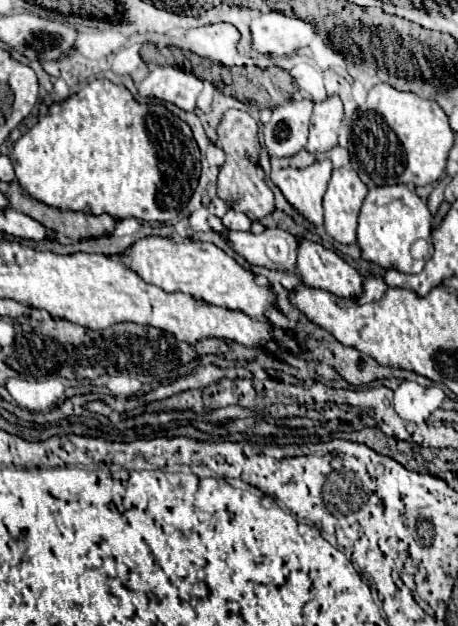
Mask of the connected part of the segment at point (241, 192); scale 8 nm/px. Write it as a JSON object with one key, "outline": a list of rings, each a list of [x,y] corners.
{"outline":[[[228,109],[222,115],[216,133],[218,133],[216,145],[226,155],[226,161],[220,167],[220,175],[218,175],[218,197],[222,197],[234,211],[246,213],[252,221],[266,217],[268,213],[274,211],[274,193],[266,185],[266,181],[264,181],[266,175],[264,175],[262,167],[258,165],[258,157],[260,157],[262,147],[258,141],[256,119],[252,115],[248,115],[246,111]]]}

